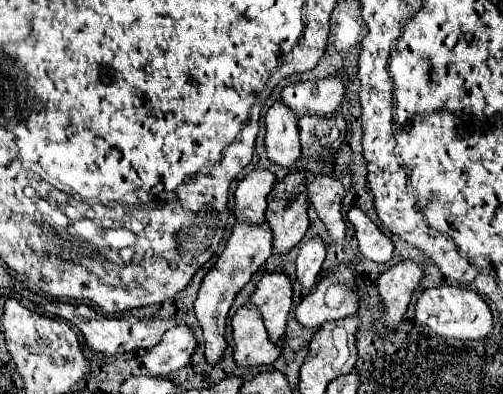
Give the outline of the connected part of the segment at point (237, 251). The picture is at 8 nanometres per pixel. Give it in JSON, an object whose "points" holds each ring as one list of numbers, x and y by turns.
{"points":[[261,222,261,224,235,224,233,234,227,240,227,246,223,254,219,256,217,264,209,270,209,274,203,278,203,284,199,288,199,296,195,300,195,316,203,328,205,336,205,360,207,364,215,366,221,362,227,340,225,340,225,320,227,312,233,304,235,294,251,280,251,276,259,270,259,266,273,254,273,230]]}

